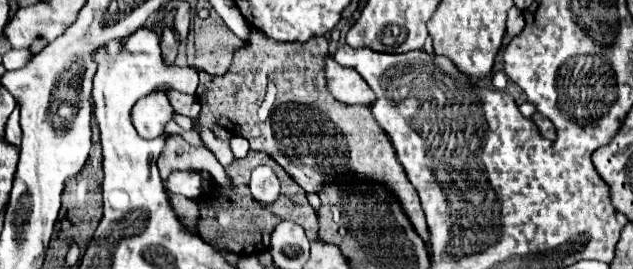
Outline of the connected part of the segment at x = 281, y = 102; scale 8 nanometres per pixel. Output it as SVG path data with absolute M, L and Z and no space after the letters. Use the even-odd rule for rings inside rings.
M252 27L248 41L236 49L234 55L250 55L250 59L242 69L236 69L236 63L232 63L224 75L198 71L200 83L196 99L202 105L198 125L206 129L218 125L232 135L242 135L250 141L250 149L268 153L308 193L318 195L336 175L358 175L362 181L380 183L396 197L430 253L430 231L420 199L416 189L408 183L388 137L376 127L366 105L344 105L326 89L322 69L324 55L328 55L326 37L308 43L280 43ZM270 91L274 103L262 117L260 107Z

